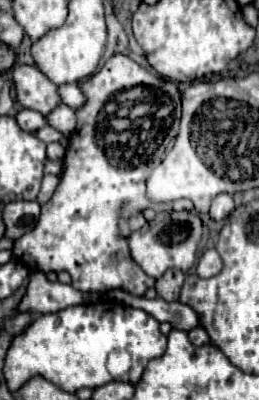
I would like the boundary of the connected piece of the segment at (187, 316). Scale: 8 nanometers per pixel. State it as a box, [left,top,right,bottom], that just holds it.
[108,290,200,330]

